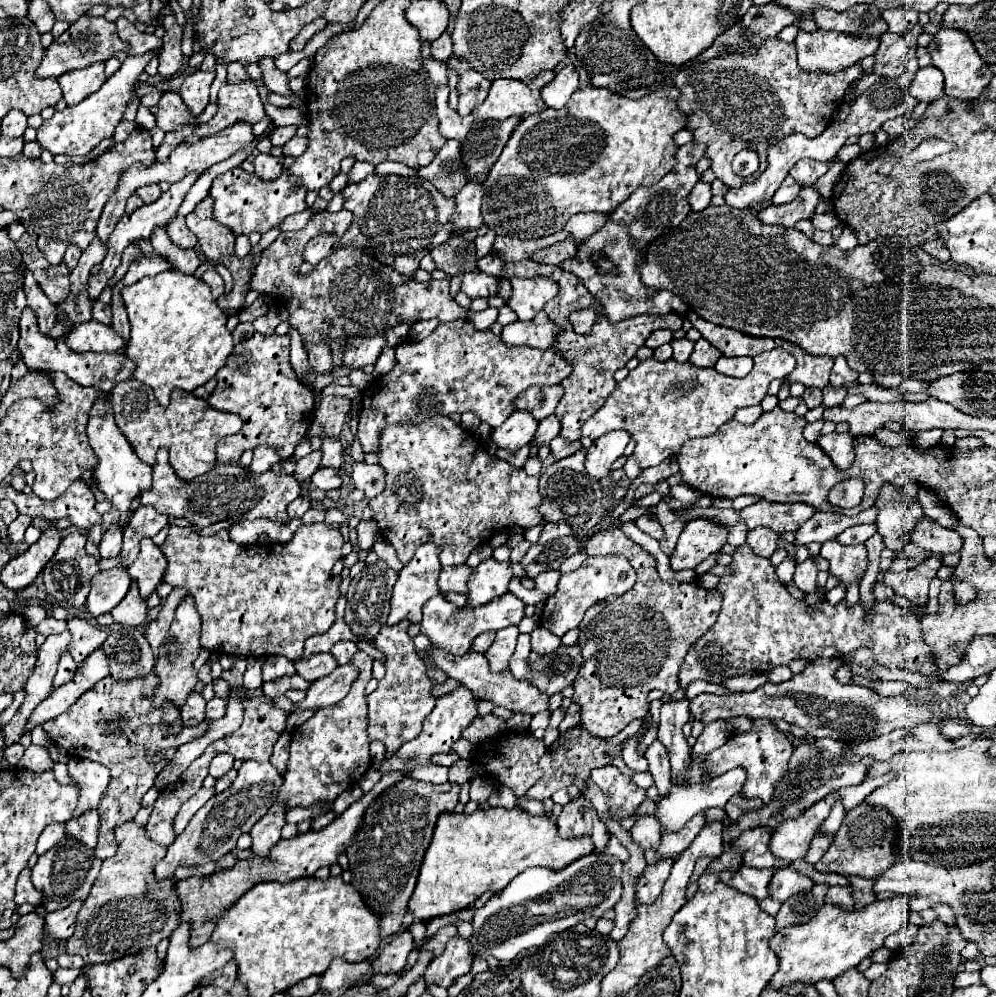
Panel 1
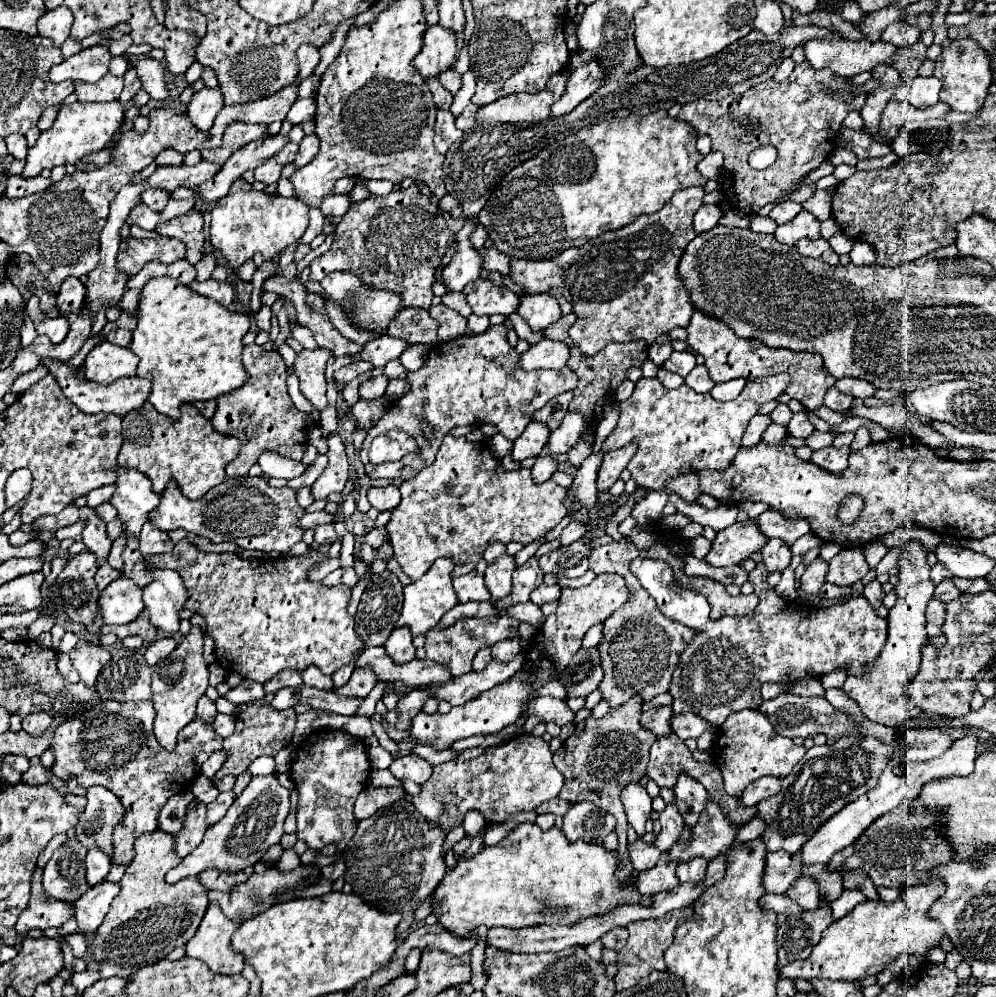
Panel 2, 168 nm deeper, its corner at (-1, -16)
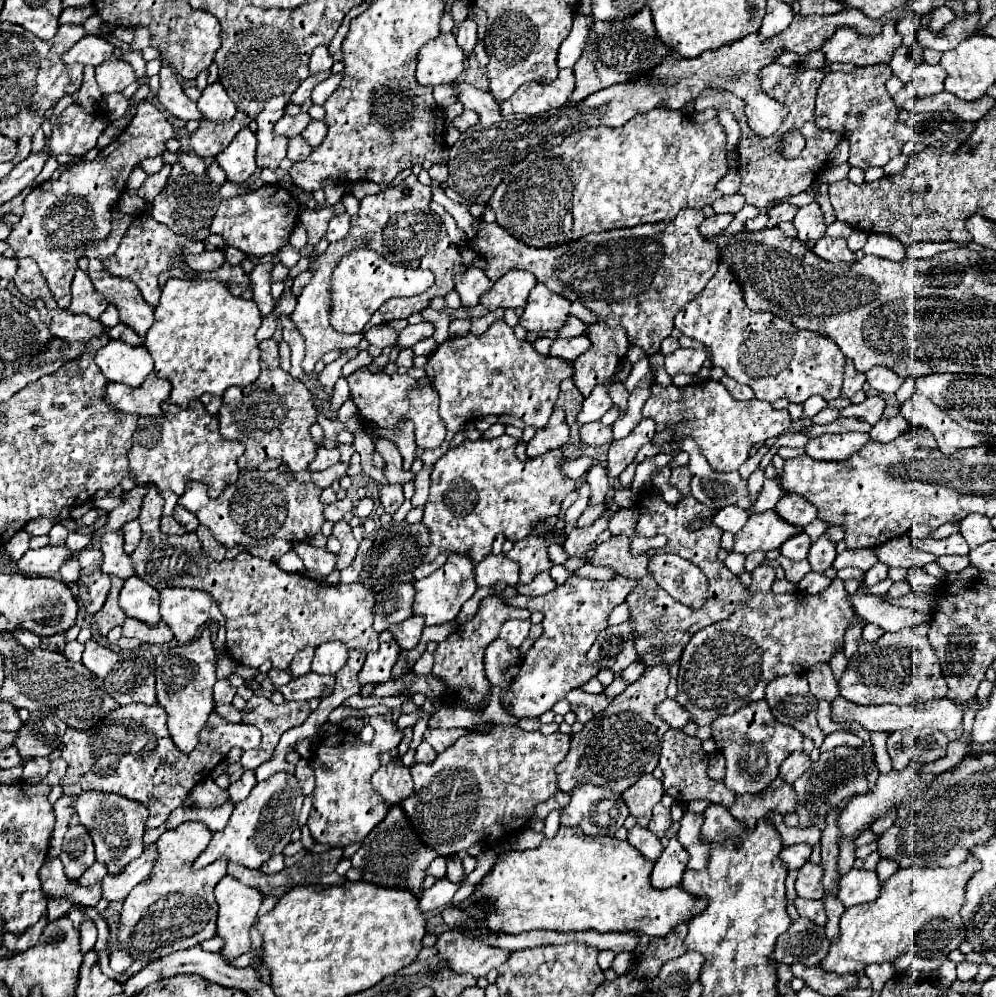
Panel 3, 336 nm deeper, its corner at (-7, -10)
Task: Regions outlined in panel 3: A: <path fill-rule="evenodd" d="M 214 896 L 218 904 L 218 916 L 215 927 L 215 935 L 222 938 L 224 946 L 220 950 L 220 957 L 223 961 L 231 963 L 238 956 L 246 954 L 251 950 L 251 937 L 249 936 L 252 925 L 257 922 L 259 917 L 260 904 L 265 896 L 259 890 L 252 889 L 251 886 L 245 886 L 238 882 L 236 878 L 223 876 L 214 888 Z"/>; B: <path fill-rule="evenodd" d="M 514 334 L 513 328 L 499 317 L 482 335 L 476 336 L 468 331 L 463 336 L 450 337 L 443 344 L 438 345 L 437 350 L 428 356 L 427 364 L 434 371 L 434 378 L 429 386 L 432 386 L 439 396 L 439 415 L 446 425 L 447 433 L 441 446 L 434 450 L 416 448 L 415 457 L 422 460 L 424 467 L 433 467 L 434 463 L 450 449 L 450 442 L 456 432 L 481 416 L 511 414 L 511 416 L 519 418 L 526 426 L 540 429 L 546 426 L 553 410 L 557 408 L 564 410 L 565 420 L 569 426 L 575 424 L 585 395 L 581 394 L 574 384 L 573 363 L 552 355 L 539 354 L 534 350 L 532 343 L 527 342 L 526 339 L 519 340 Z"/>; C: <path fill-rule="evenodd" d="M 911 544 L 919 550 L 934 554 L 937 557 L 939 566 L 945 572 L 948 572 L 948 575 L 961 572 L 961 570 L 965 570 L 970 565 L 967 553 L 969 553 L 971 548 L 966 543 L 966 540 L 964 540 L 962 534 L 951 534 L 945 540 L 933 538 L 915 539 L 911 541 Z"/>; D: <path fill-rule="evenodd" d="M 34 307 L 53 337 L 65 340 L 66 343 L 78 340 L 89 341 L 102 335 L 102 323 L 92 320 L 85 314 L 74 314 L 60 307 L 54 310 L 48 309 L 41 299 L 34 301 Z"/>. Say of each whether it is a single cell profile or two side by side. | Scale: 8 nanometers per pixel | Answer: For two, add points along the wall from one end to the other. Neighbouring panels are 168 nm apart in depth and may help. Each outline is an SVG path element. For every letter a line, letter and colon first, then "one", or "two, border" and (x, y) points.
A: one
B: two, border (572, 378), (566, 377), (560, 383), (559, 393), (554, 405), (556, 407)
C: two, border (966, 555), (942, 554), (937, 557)
D: one

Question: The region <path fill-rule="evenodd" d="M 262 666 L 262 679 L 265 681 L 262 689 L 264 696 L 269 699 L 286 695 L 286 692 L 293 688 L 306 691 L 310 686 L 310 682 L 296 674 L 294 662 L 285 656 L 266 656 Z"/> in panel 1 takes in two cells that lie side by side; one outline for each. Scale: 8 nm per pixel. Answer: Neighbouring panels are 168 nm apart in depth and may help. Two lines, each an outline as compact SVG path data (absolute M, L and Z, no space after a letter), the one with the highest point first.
M269 655L266 656L262 665L263 681L270 682L282 678L282 676L292 676L296 673L295 665L292 660L288 660L285 656Z
M295 673L292 676L285 675L279 679L270 680L270 682L265 682L262 686L264 696L274 699L281 695L286 695L286 692L291 691L293 688L306 691L310 686L310 682L306 682Z

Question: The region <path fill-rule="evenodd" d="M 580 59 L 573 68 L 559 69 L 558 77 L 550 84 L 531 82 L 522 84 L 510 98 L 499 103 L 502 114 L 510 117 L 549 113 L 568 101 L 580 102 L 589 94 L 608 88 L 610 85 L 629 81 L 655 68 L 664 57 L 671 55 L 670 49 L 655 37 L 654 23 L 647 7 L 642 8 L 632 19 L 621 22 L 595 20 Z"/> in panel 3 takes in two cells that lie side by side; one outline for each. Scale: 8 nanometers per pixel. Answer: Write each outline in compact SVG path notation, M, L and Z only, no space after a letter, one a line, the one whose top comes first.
M647 7L629 20L608 23L595 20L586 44L580 59L573 66L575 88L569 99L572 102L580 102L589 94L610 85L635 79L655 68L664 57L671 55L670 49L655 37L654 23Z
M573 68L559 69L558 77L550 84L531 82L522 84L510 98L499 103L502 114L510 117L549 113L569 101L575 88Z

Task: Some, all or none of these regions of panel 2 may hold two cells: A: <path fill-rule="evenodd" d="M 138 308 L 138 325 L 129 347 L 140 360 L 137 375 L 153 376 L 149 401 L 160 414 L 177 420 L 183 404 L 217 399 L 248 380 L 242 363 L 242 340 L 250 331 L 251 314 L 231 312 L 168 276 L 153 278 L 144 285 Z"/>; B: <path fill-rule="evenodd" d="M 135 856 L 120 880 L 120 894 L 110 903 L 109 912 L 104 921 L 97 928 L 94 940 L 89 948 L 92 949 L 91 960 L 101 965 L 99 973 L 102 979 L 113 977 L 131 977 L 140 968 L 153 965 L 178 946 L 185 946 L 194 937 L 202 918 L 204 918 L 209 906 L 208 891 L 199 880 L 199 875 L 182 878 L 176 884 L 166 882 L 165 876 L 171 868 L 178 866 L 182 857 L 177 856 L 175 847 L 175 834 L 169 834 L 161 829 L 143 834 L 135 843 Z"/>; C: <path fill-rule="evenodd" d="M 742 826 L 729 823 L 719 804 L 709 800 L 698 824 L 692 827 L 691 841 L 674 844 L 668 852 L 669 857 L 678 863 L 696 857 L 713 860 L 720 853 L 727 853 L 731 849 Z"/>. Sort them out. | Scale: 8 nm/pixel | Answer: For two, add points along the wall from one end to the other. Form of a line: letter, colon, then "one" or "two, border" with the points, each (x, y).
A: one
B: one
C: one

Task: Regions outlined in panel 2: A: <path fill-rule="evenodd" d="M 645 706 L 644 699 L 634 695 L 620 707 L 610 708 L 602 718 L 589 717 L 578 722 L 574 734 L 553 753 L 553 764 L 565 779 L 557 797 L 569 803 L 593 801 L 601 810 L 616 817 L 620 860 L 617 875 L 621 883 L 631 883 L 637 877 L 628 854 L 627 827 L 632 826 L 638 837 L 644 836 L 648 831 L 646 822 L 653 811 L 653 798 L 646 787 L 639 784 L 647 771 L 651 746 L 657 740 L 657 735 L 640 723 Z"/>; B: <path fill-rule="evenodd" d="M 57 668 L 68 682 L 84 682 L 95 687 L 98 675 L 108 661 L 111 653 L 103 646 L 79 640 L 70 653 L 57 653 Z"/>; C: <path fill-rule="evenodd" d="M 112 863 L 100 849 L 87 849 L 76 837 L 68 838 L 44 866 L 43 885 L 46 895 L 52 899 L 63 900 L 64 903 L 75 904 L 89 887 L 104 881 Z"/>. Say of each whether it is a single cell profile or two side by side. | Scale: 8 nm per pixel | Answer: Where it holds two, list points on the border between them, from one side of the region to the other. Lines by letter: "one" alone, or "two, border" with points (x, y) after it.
A: two, border (638, 782), (632, 781), (619, 795), (628, 825)
B: two, border (69, 653), (72, 666), (81, 680)
C: two, border (88, 849), (84, 859), (85, 884), (88, 887)

